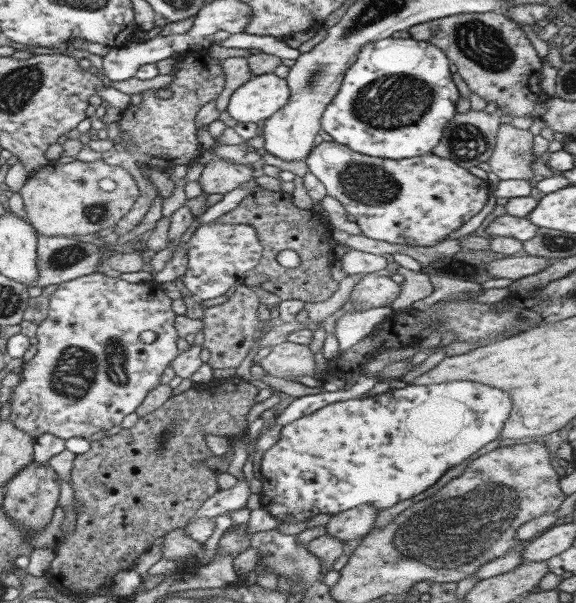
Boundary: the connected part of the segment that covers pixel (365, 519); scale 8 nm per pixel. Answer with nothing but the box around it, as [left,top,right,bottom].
[325,505,379,541]

